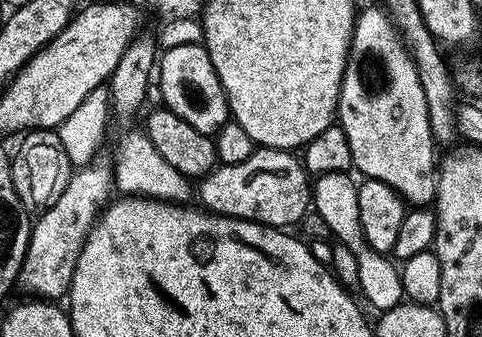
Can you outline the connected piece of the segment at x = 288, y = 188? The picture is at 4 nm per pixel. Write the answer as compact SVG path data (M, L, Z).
M255 149L248 160L240 160L240 164L221 164L214 167L196 186L196 198L211 214L222 214L225 218L243 218L246 222L259 222L262 226L294 228L305 216L306 210L312 206L312 182L302 165L299 155L288 150Z

